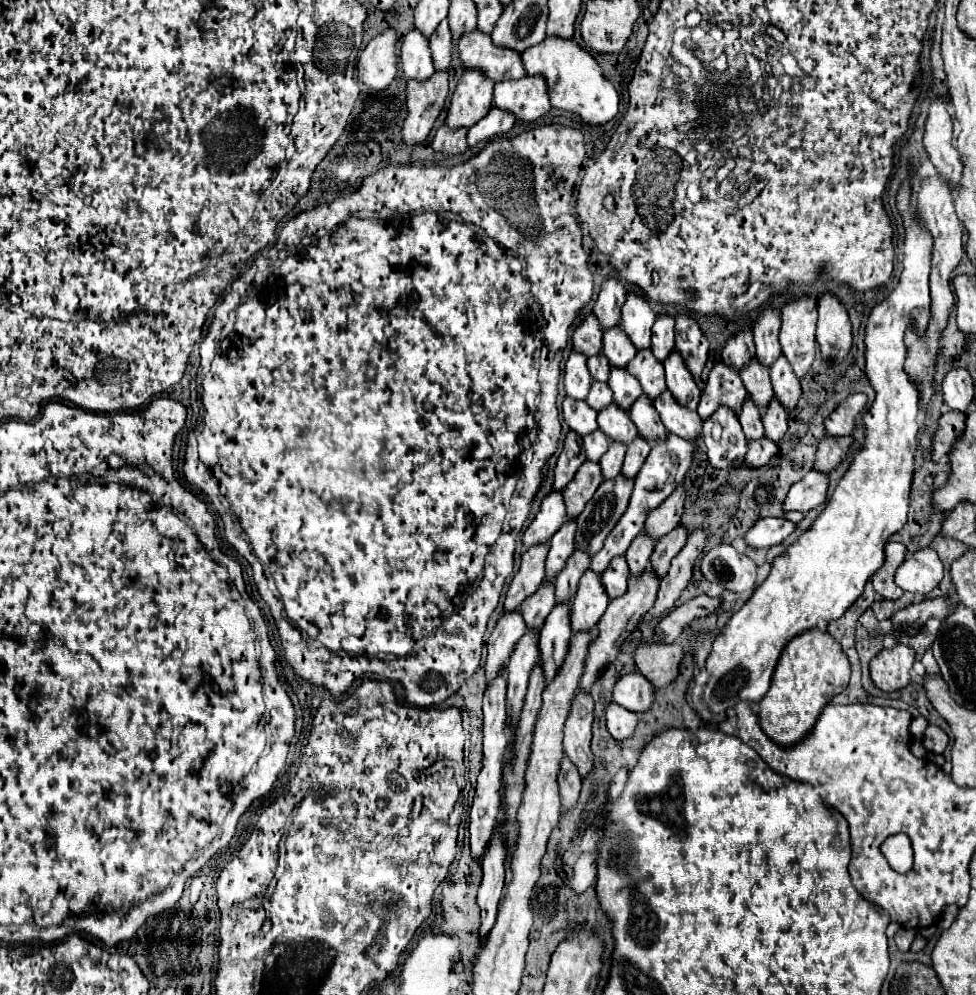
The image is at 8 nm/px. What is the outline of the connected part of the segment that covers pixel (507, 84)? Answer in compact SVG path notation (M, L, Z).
M522 77L518 81L502 81L494 85L494 107L510 111L516 121L532 123L548 113L546 83L542 79Z

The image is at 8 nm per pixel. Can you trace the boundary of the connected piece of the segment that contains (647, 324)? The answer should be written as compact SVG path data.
M628 295L626 305L622 307L622 331L628 335L638 351L650 347L654 321L656 315L646 299L638 295Z

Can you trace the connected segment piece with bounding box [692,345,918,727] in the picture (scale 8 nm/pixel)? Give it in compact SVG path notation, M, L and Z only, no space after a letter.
M906 345L866 347L864 355L866 377L876 391L872 407L862 417L866 423L866 443L850 463L850 469L844 479L834 489L834 495L828 499L826 509L814 521L814 527L806 531L786 553L774 559L770 575L752 593L752 597L732 615L726 629L714 639L712 651L700 667L698 675L694 677L692 687L692 703L702 727L712 723L724 723L726 709L734 707L738 701L760 703L760 699L770 687L774 667L786 643L810 629L816 629L820 621L830 623L840 619L864 593L864 585L870 581L870 577L884 565L884 545L888 543L888 539L906 523L918 435L918 391L904 371Z

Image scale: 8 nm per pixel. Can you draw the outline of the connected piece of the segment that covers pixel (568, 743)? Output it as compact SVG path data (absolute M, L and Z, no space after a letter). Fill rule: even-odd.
M578 693L572 701L570 717L564 725L564 753L578 767L582 779L586 779L594 769L594 753L590 749L592 741L592 715L594 701L590 695Z

